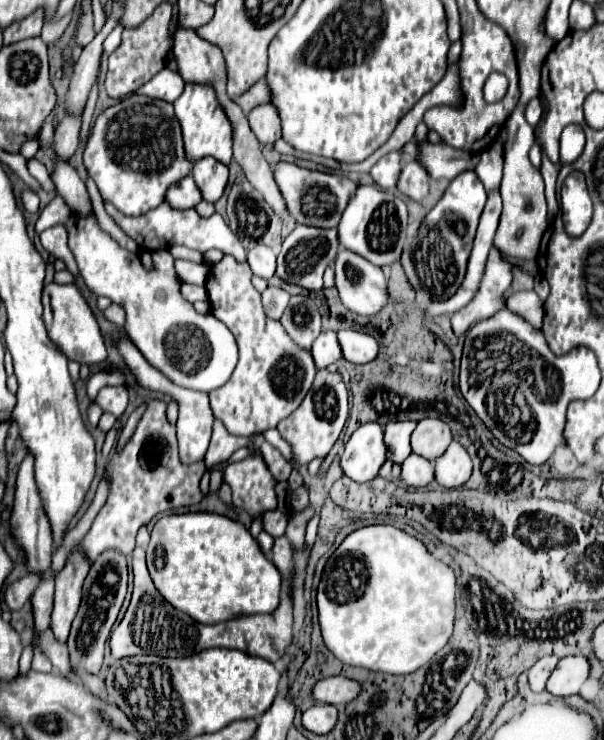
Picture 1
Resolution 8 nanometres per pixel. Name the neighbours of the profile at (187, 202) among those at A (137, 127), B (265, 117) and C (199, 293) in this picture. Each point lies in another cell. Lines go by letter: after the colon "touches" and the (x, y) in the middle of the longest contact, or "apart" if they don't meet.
A: touches (174, 184)
B: apart
C: apart

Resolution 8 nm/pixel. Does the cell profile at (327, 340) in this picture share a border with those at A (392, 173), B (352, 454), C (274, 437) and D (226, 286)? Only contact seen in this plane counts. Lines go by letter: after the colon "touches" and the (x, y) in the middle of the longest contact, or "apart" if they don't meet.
A: apart
B: apart
C: apart
D: touches (313, 360)

